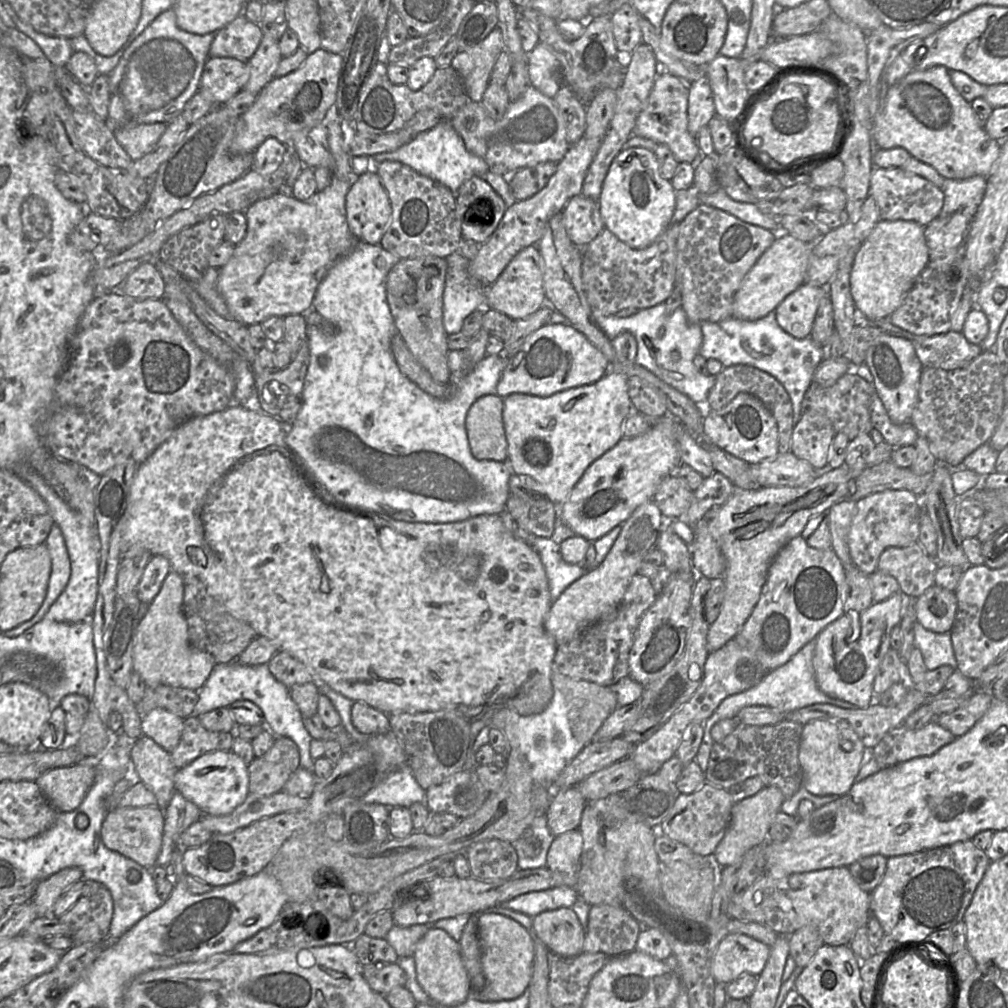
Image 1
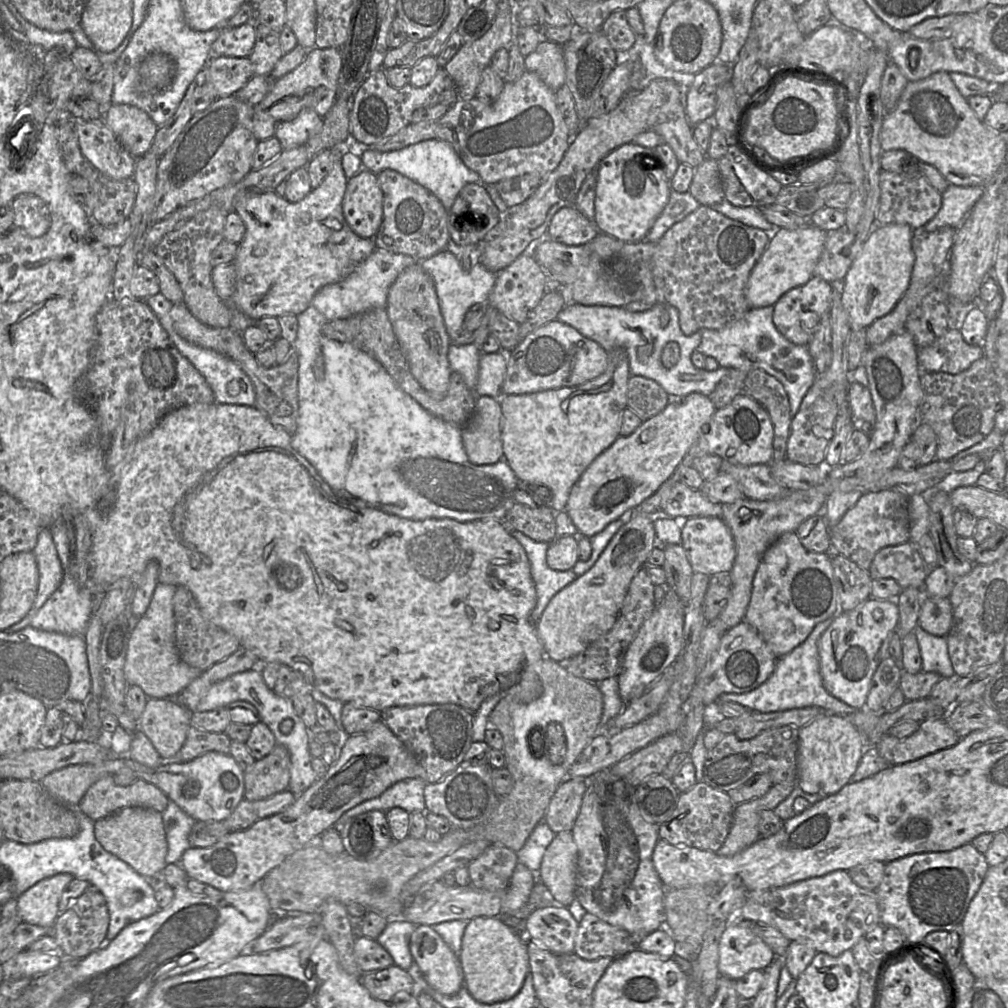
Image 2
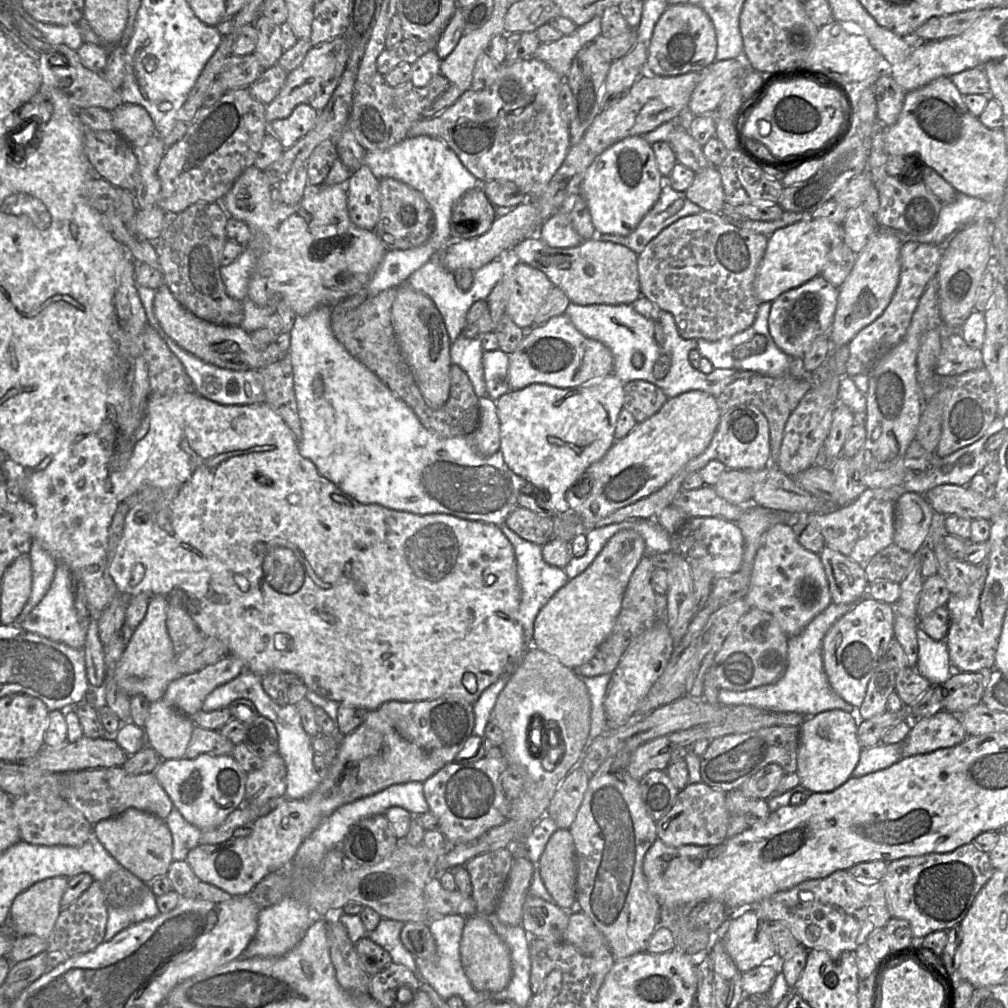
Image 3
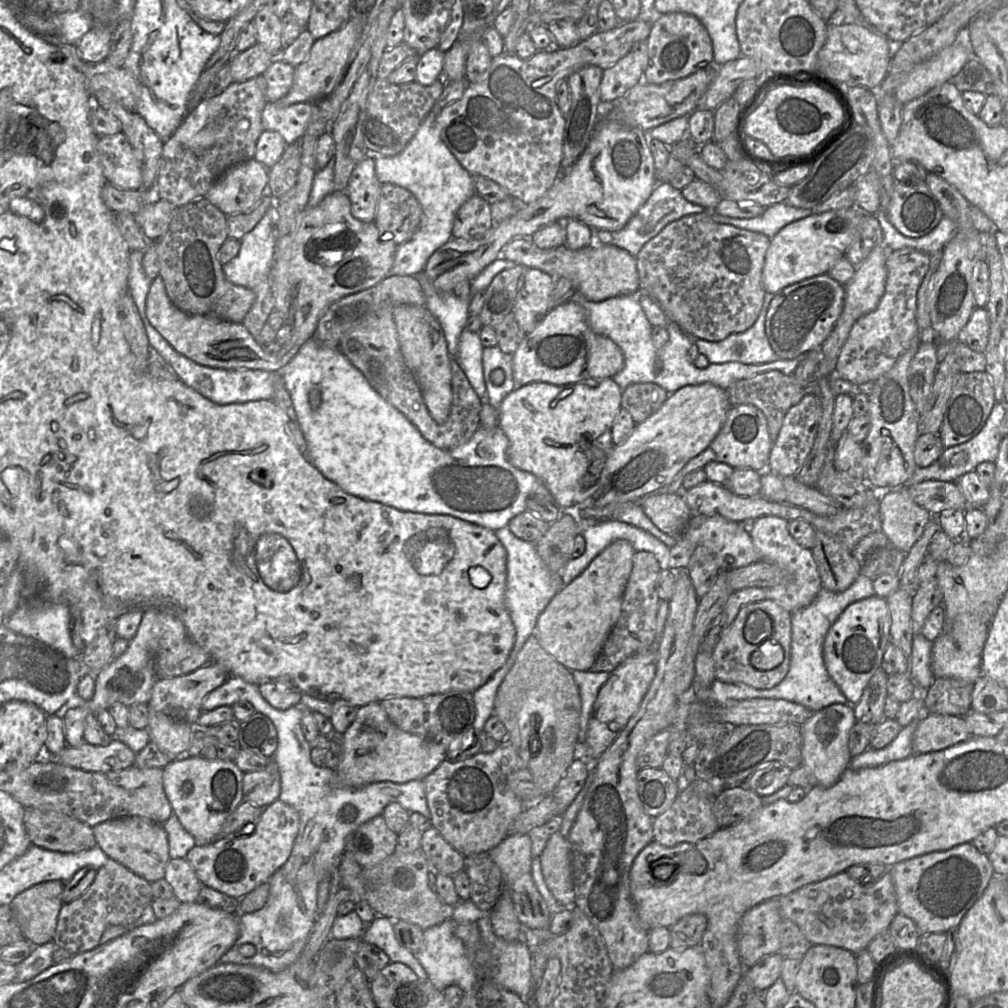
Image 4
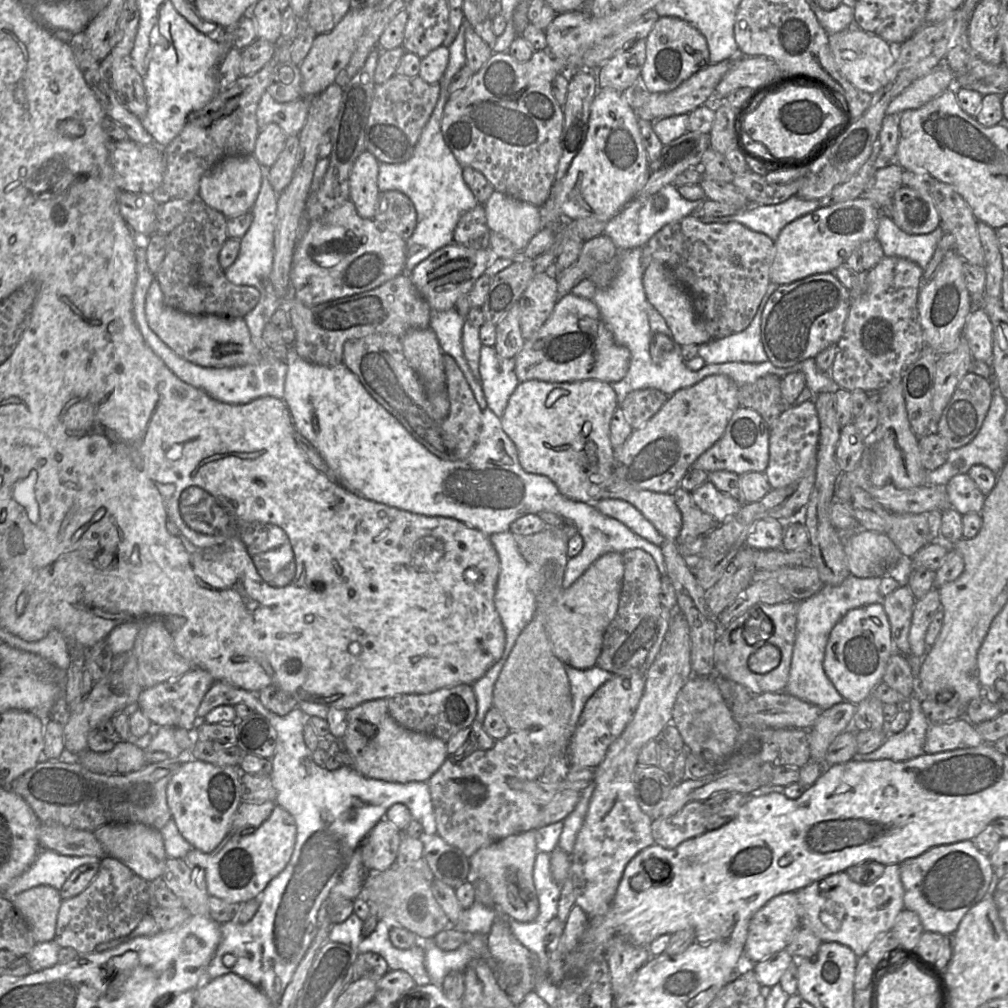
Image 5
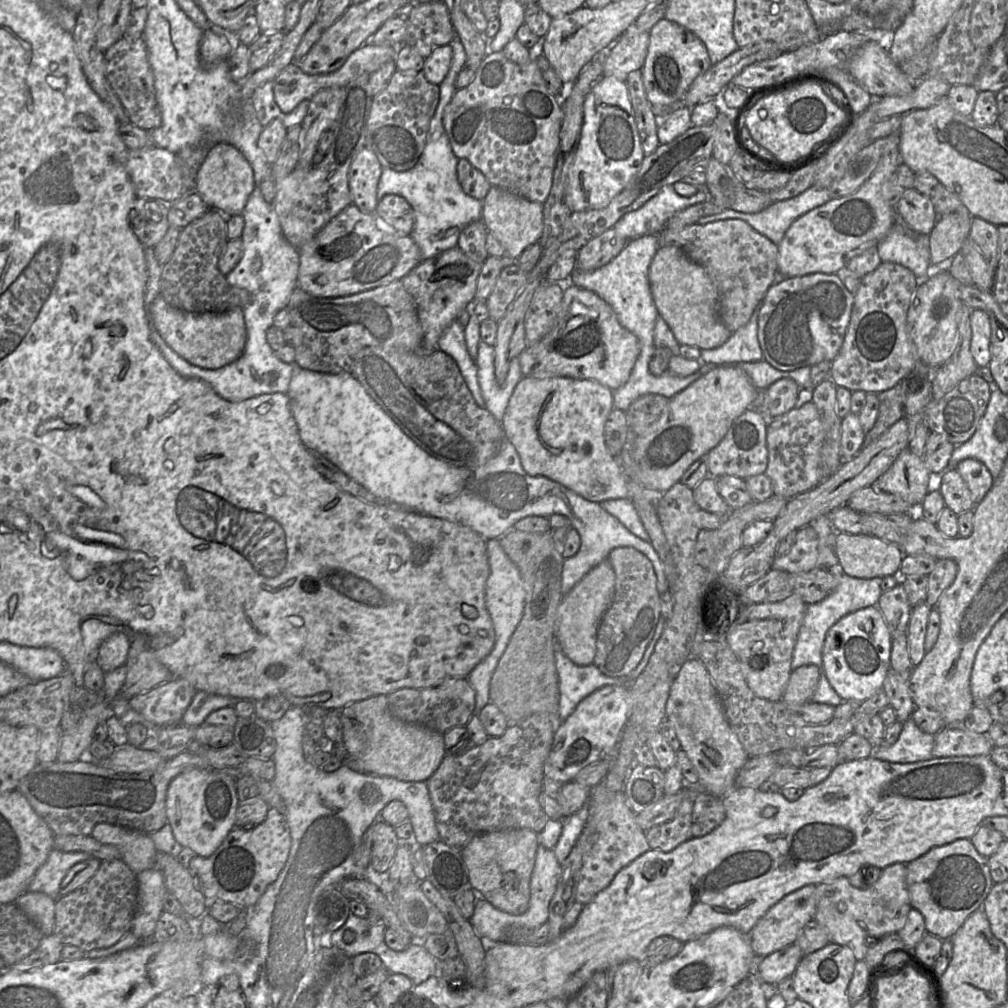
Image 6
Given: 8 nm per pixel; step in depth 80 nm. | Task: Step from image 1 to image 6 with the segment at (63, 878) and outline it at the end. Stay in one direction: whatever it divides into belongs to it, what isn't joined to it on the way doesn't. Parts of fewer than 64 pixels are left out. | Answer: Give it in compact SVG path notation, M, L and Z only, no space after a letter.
M24 892L14 902L39 927L44 936L54 931L56 900L42 892Z

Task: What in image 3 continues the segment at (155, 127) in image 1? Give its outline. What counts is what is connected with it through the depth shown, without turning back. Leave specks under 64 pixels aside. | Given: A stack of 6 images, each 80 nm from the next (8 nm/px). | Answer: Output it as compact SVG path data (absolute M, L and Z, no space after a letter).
M122 103L111 111L111 116L113 130L133 147L144 146L156 134L151 116L140 105Z

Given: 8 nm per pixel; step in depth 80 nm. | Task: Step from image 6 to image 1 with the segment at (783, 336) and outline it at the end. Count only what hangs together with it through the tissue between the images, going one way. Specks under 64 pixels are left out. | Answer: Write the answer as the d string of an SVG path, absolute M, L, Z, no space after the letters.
M803 284L776 308L778 325L794 338L809 337L820 302L827 295L827 287Z

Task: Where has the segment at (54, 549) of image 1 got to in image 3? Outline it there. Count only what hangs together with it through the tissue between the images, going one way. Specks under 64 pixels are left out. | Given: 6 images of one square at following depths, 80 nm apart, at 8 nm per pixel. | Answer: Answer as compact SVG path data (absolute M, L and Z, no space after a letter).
M32 541L28 552L31 560L32 587L31 594L14 626L19 626L32 609L42 600L51 586L56 571L56 561L39 543Z

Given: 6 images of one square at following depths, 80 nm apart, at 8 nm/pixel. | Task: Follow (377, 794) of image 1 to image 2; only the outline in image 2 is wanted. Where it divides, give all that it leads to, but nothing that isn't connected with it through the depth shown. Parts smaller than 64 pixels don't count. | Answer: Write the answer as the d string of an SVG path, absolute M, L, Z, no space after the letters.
M408 778L396 782L382 794L366 800L346 811L333 827L339 829L351 818L372 810L388 811L399 807L408 813L425 812L424 787L425 782L421 778Z

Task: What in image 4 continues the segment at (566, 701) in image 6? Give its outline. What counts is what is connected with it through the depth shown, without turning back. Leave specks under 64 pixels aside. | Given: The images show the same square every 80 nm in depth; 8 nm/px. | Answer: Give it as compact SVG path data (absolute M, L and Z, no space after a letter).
M570 670L579 688L581 698L581 714L579 719L579 745L584 743L588 731L589 719L593 704L597 698L600 688L609 679L609 672L593 672L586 670Z

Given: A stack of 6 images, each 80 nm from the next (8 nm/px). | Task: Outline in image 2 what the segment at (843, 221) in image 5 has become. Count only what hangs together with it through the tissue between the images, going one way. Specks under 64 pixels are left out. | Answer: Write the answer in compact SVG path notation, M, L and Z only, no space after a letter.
M814 225L798 229L781 228L769 241L752 269L746 286L750 308L774 306L789 290L802 286L814 275L826 239L826 232Z

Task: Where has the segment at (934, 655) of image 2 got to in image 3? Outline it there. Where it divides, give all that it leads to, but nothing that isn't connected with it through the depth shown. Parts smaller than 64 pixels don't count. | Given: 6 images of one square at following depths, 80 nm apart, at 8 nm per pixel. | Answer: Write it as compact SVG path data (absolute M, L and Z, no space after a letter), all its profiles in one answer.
M918 626L918 661L915 670L926 678L931 686L943 685L954 673L944 640L935 641Z

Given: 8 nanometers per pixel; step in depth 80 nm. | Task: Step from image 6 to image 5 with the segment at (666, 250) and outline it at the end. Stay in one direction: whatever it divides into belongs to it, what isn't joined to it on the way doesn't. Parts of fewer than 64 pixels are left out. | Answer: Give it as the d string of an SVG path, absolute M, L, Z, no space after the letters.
M652 261L648 265L643 275L643 286L648 302L665 319L676 345L695 344L699 346L712 340L696 314L690 293L673 279L662 263Z

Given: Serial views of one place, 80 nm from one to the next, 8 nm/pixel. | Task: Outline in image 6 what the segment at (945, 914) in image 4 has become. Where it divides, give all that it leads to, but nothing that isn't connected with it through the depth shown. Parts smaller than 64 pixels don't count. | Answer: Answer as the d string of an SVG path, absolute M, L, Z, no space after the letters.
M958 839L946 845L934 847L906 864L906 886L911 906L923 915L926 932L941 940L951 939L954 936L967 917L982 906L993 885L988 858L978 853L970 839Z

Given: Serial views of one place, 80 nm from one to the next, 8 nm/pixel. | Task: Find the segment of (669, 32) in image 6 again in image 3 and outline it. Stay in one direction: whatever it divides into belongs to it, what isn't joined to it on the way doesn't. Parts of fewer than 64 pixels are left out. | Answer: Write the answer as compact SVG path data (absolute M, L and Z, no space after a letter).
M689 3L670 5L657 21L648 45L649 74L676 76L705 70L716 57L716 32L707 13Z

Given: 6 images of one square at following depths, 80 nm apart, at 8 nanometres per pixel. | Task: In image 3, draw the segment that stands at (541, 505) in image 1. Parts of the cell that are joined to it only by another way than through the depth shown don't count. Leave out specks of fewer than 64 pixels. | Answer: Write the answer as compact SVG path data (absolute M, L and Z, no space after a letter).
M517 506L504 523L521 538L544 545L554 536L554 519Z

